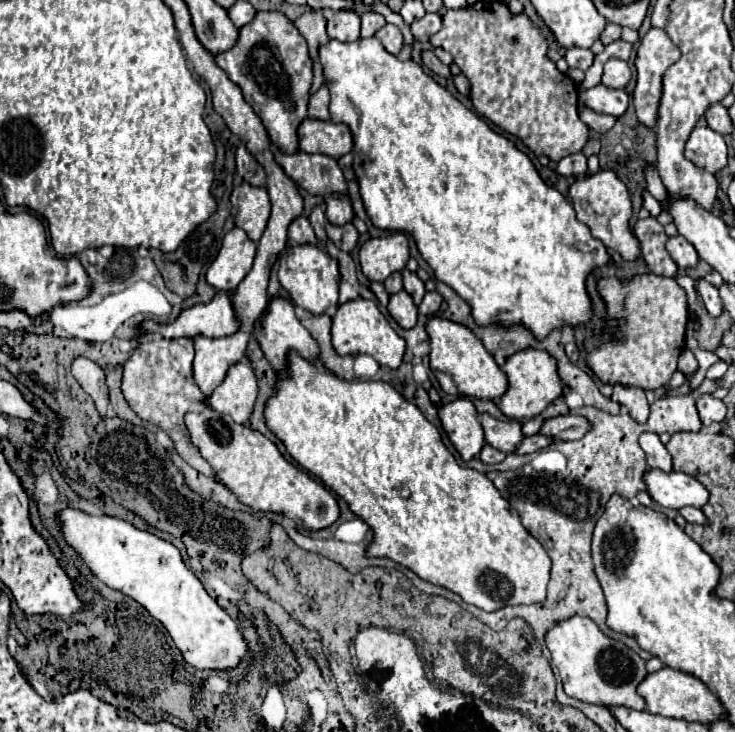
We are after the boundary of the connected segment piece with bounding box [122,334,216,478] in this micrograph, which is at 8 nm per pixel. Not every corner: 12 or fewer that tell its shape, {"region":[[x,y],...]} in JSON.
{"region":[[144,334],[124,364],[132,410],[178,454],[216,478],[184,424],[206,396],[194,340]]}

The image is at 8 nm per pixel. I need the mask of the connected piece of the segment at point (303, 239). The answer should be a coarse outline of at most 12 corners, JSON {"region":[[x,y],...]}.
{"region":[[306,216],[288,228],[294,244],[316,244],[316,234]]}

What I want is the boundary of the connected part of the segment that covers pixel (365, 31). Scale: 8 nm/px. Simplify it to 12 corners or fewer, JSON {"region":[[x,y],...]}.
{"region":[[364,12],[362,36],[374,36],[374,32],[386,24],[384,16],[376,12]]}

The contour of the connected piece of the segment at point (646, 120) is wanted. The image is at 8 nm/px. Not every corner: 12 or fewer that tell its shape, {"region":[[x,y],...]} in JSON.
{"region":[[650,28],[636,52],[638,120],[656,126],[662,76],[680,50]]}

